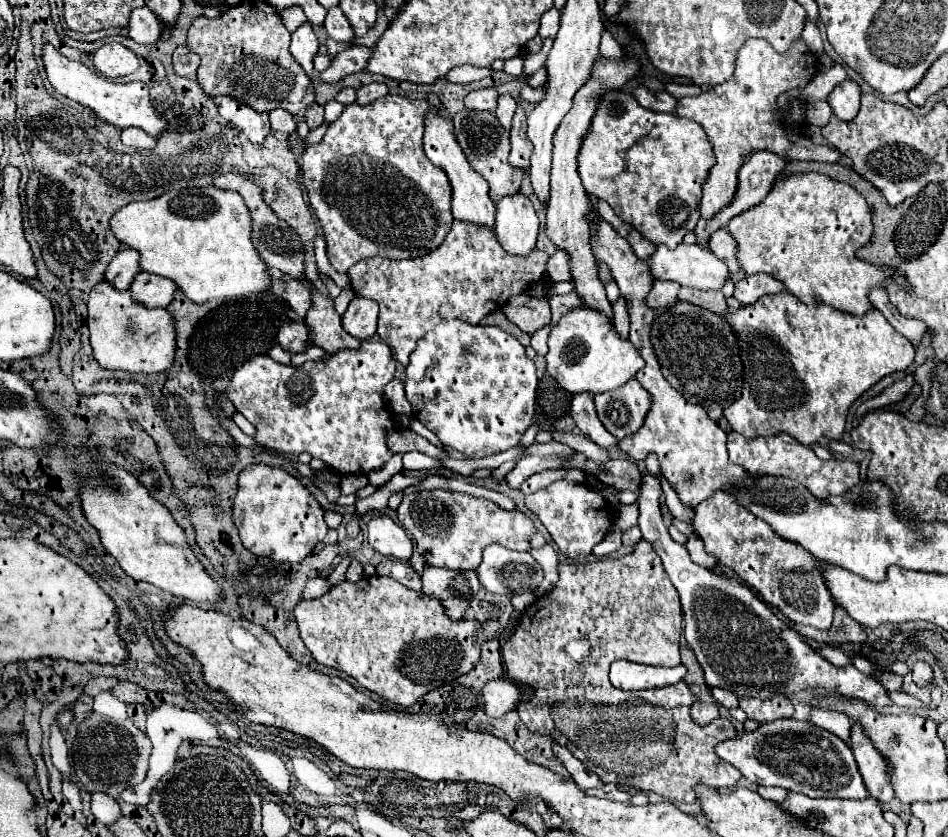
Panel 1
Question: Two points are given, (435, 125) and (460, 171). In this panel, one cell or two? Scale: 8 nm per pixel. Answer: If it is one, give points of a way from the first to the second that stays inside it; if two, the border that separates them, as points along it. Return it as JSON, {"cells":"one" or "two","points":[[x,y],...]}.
{"cells":"one","points":[[451,146]]}

